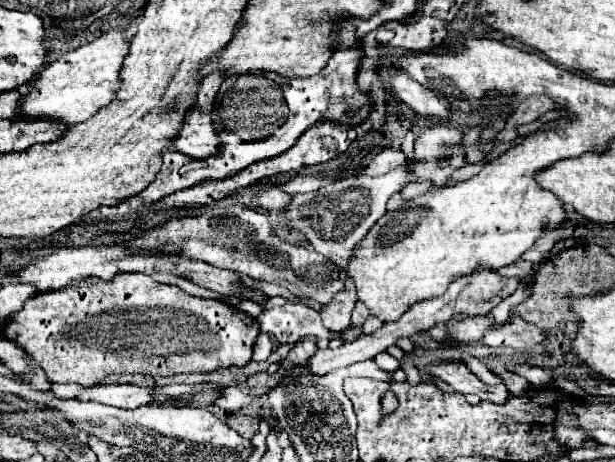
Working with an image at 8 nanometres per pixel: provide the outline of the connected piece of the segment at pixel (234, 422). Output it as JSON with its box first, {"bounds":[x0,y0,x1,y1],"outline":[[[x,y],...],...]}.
{"bounds":[225,415,259,439],"outline":[[[225,415],[225,425],[231,429],[237,429],[237,433],[243,439],[251,439],[255,433],[259,433],[259,417],[251,415]]]}

